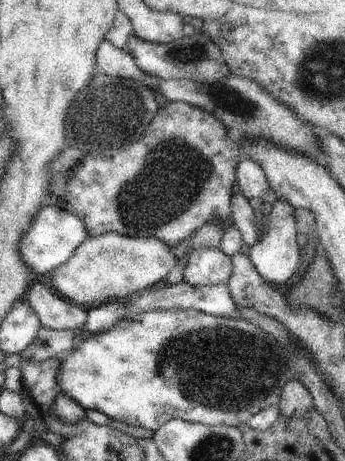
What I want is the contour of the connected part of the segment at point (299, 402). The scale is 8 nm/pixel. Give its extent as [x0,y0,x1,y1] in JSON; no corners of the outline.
[278,379,314,417]

